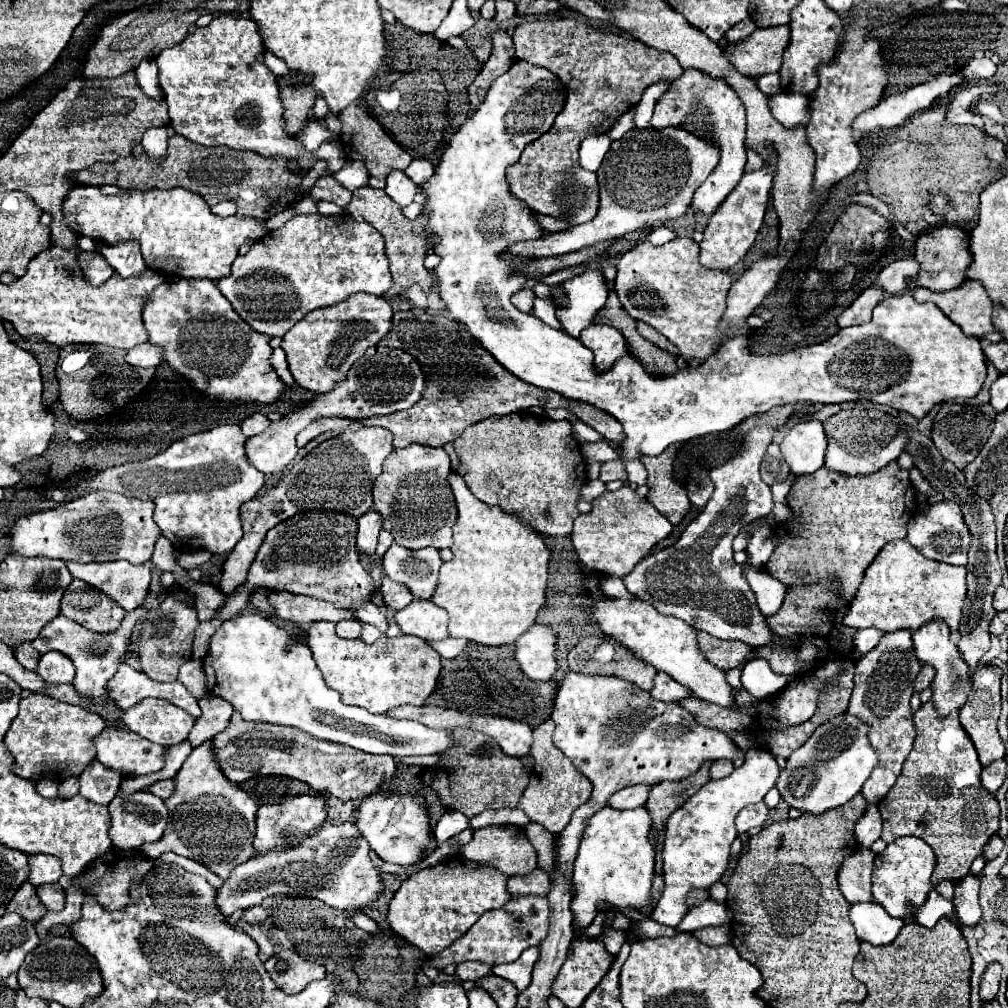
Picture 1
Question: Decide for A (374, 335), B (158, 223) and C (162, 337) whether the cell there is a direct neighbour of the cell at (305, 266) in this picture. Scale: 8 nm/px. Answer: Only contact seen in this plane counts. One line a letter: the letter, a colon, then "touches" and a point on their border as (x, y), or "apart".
A: touches (332, 305)
B: touches (230, 270)
C: touches (239, 314)

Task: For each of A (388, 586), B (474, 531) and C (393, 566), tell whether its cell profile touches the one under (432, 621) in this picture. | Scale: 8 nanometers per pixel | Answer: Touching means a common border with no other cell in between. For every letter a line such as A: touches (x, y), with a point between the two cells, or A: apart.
A: touches (404, 607)
B: touches (445, 611)
C: touches (423, 598)

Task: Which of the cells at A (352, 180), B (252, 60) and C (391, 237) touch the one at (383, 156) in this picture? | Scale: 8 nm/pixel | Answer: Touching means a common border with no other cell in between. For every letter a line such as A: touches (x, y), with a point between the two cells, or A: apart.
A: touches (365, 167)
B: touches (343, 150)
C: touches (375, 187)

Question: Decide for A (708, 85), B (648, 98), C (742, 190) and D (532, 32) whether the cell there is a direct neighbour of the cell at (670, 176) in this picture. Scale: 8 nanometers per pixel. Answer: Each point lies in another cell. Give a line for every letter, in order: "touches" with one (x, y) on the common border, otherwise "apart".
A: touches (701, 139)
B: touches (642, 128)
C: apart
D: touches (598, 203)

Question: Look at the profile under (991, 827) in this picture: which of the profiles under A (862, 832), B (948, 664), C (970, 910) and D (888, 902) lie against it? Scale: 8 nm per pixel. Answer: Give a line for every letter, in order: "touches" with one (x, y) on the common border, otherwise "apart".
A: touches (881, 820)
B: touches (940, 715)
C: touches (962, 879)
D: touches (929, 847)

